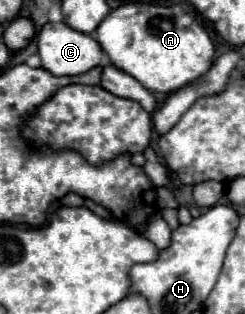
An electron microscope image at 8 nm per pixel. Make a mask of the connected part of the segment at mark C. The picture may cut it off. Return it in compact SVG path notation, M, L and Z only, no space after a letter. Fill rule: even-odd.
M48 22L48 24L42 26L42 30L38 32L38 54L40 54L40 60L42 60L42 68L52 72L54 76L84 74L84 72L96 68L104 60L102 48L96 42L96 38L82 34L78 30L72 30L64 22L58 22L58 24Z

